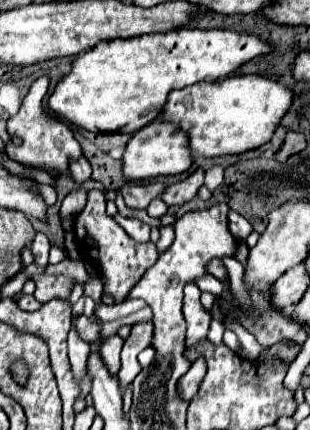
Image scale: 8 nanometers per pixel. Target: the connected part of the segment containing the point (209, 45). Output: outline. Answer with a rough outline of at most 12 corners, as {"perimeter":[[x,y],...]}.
{"perimeter":[[180,28],[78,54],[48,106],[132,134],[272,46]]}

